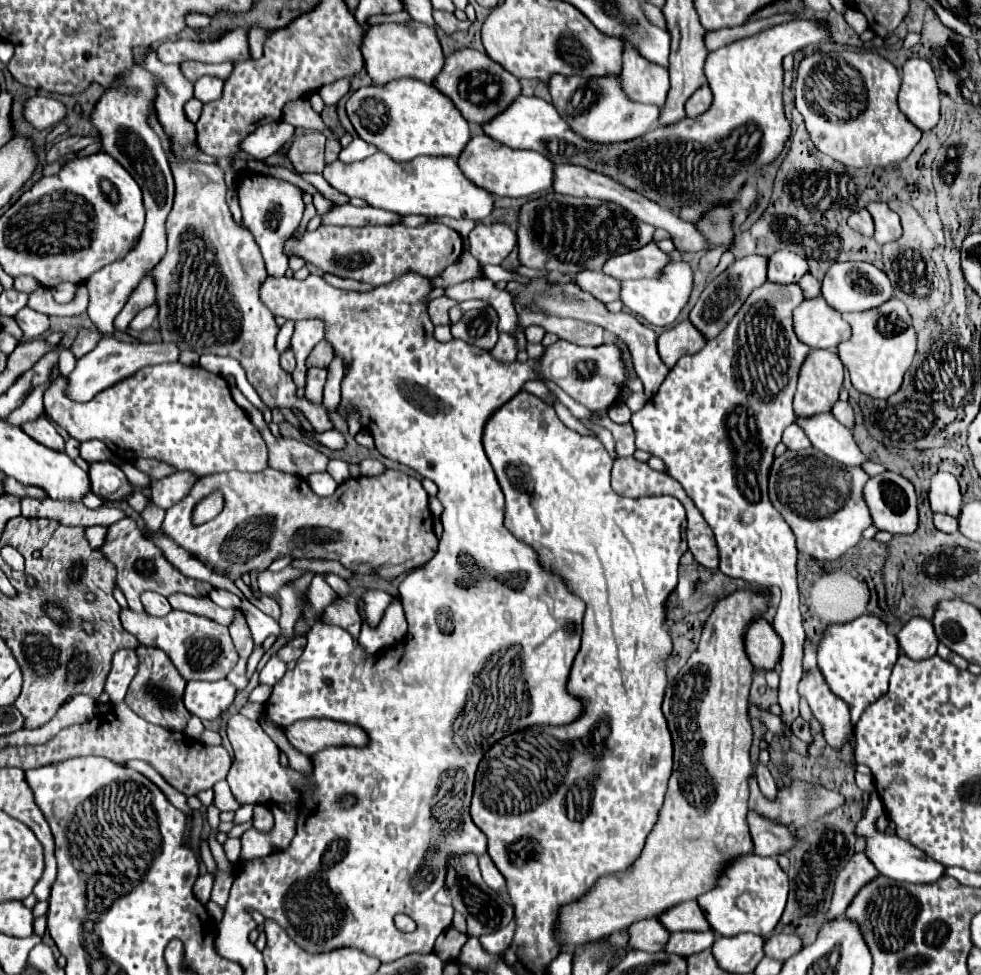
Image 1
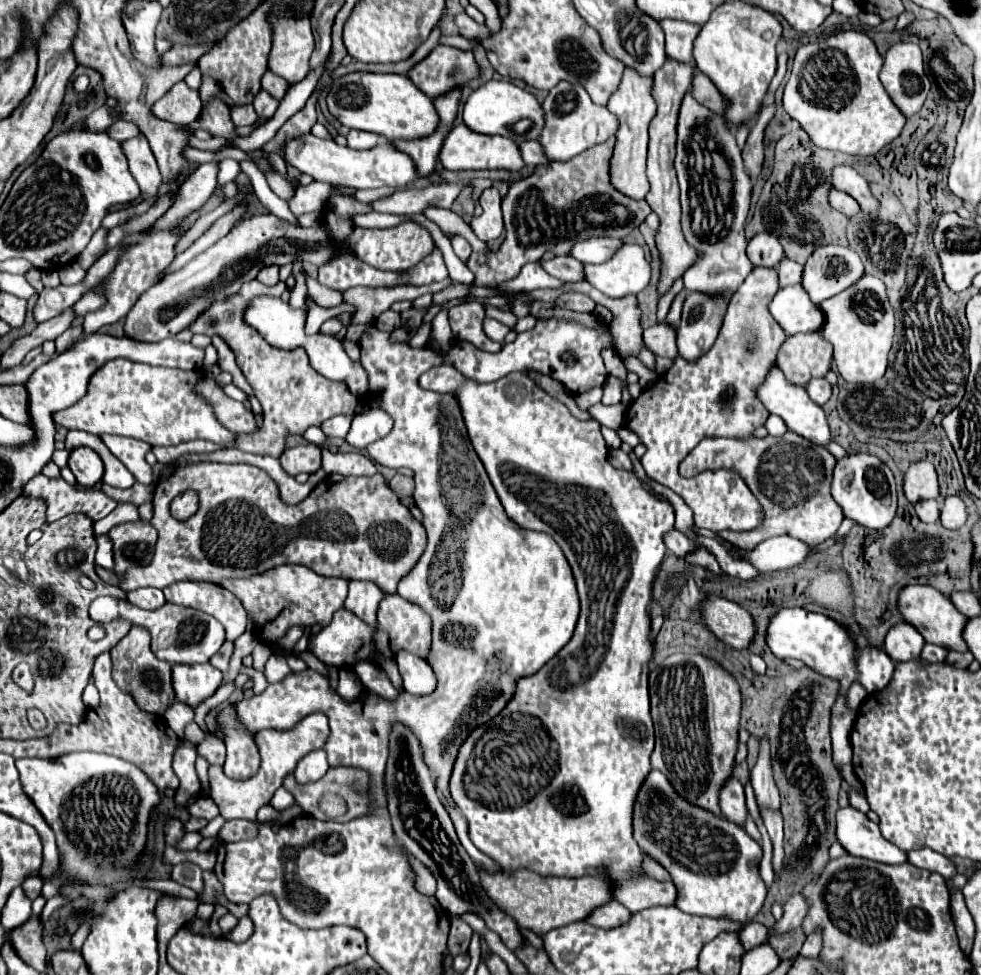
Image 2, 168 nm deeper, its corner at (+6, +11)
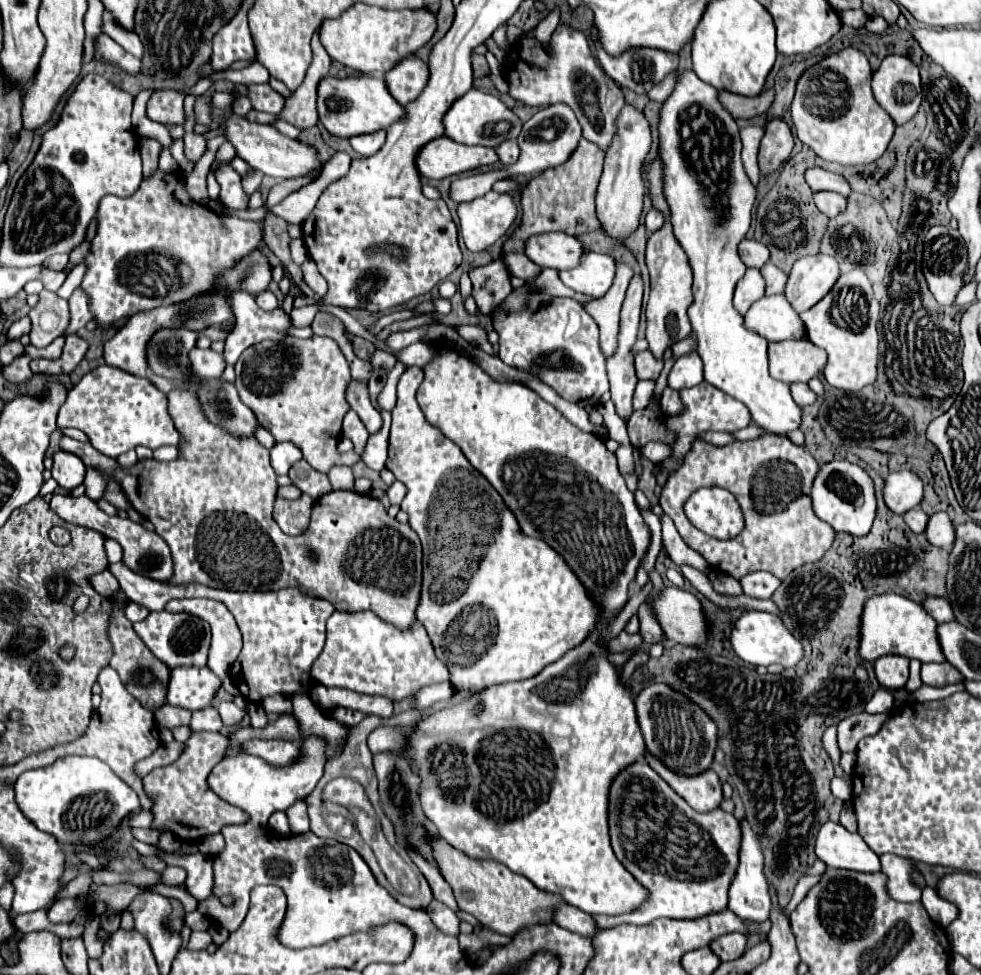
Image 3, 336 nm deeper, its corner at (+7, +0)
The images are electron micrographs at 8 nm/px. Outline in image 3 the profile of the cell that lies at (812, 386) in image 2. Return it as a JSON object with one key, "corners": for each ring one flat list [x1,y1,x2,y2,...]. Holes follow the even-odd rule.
{"corners":[[791,384,791,394,799,406,809,406,817,400,817,394,807,384]]}

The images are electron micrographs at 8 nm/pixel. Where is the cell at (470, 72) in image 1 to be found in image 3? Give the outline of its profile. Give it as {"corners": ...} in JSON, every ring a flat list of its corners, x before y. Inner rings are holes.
{"corners":[[409,56,385,74,385,82,391,96,407,106,417,94,421,94,421,90,425,90,425,82,429,82,429,66,421,58]]}

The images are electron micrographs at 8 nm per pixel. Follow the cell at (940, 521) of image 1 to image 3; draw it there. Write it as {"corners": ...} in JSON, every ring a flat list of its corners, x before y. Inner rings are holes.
{"corners":[[909,510,907,514,903,514,903,518,913,532,925,532,925,526,929,522,929,516,923,510]]}

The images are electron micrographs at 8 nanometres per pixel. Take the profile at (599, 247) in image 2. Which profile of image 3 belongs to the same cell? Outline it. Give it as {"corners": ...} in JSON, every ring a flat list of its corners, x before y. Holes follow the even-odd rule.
{"corners":[[539,234,527,240,525,254,543,268,555,268,555,270,571,270,581,260,581,254,585,254,585,246,581,240,569,234]]}

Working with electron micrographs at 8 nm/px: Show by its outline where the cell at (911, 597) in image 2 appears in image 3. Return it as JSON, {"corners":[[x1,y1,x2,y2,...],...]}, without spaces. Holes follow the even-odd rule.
{"corners":[[881,594,865,602,861,618,861,646,859,658,863,662,877,660,885,654,899,654,907,658,917,658,921,662,945,662,941,654,941,644,937,642,937,622,923,608,923,604,899,594]]}

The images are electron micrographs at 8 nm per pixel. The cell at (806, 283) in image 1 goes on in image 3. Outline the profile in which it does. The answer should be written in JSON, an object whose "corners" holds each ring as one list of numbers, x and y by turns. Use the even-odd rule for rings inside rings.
{"corners":[[767,262,763,268,761,268,761,274,763,278,767,280,767,294,783,294,785,292,785,282,787,282,787,274,783,270,779,270,777,266,773,266,771,262]]}

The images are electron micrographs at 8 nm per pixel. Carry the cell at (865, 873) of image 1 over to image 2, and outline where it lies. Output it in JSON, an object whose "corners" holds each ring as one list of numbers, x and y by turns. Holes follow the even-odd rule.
{"corners":[[794,895,786,905,784,905,784,915,782,919,778,919,770,929,768,929,768,939,772,935,782,935,786,931,794,931,800,927,802,919,806,915,806,901,802,899,802,895]]}

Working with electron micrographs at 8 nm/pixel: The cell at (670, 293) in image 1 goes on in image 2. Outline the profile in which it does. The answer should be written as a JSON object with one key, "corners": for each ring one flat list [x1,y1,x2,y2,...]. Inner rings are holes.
{"corners":[[622,243,608,261,584,265,584,279,608,297,640,293,650,283,650,263,640,245]]}

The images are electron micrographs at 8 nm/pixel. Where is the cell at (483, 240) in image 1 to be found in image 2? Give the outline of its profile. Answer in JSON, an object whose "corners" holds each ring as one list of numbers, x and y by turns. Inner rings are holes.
{"corners":[[490,187,482,193,480,197,480,207,482,207,482,215,472,219,472,231,476,233,478,239,482,241,490,241,500,237,500,233,504,231,504,223,502,223,502,209,500,209,502,197,498,193,496,187]]}

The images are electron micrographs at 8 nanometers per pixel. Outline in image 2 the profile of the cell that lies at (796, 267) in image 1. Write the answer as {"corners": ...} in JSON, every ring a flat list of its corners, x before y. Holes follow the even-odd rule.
{"corners":[[758,233,748,241,746,255,758,267,776,267,778,259,784,257,784,251,780,241,774,239,774,235]]}

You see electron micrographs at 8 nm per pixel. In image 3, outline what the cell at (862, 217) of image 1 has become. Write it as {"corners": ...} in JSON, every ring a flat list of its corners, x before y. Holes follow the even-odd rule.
{"corners":[[815,192,815,204,825,216,835,218,837,214,845,212,847,200,837,192]]}

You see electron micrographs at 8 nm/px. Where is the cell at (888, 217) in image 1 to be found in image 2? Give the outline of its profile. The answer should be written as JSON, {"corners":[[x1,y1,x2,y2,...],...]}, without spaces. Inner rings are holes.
{"corners":[[836,165,836,167,832,169,830,183,832,183,832,187,836,187,838,191,844,191,844,193,848,193,850,197,854,197,854,199,858,201,858,205,862,207,862,211,872,213,872,211,878,209,878,201,872,197,866,179,864,179,862,175,858,175,858,171,856,171,854,167]]}

